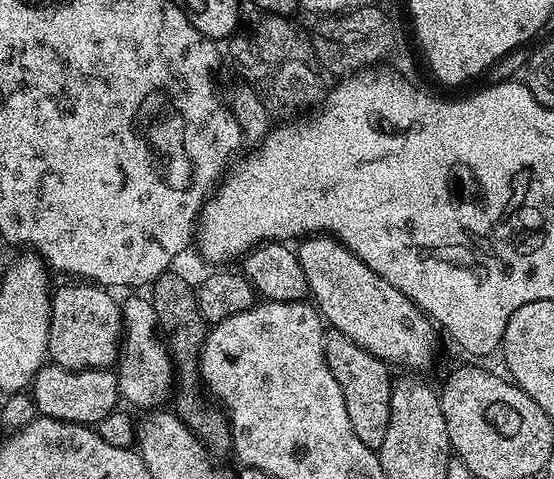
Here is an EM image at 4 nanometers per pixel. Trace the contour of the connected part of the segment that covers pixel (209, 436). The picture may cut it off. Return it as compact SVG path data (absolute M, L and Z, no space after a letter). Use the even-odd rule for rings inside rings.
M168 271L162 273L153 282L149 289L149 296L153 311L157 311L159 328L175 366L173 411L182 419L185 427L193 431L193 435L202 439L208 453L222 459L226 453L232 452L231 425L227 422L226 412L205 396L204 386L199 379L199 356L203 350L209 326L199 310L195 289L185 278L178 277L175 271Z

